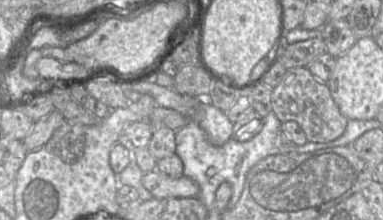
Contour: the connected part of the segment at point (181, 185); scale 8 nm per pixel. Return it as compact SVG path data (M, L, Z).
M156 170L144 173L142 184L157 199L193 198L200 192L199 185L186 176L175 179Z

